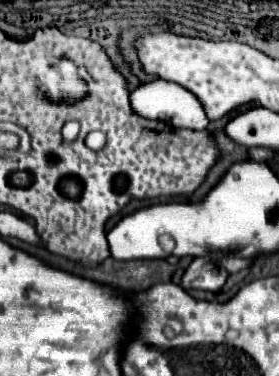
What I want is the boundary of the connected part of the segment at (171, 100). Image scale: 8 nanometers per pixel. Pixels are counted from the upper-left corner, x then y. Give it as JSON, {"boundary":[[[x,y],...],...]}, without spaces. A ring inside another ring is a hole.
{"boundary":[[[157,78],[153,82],[141,84],[139,88],[133,90],[131,104],[139,116],[145,116],[149,120],[165,120],[167,124],[171,122],[175,128],[204,130],[209,126],[209,118],[203,112],[203,104],[197,102],[197,96],[193,92],[189,92],[187,88],[183,88],[175,82],[169,82],[169,80]]]}

